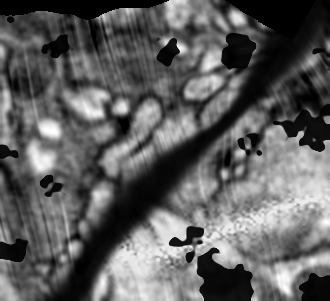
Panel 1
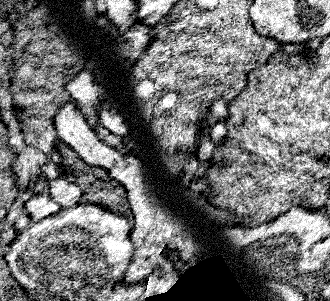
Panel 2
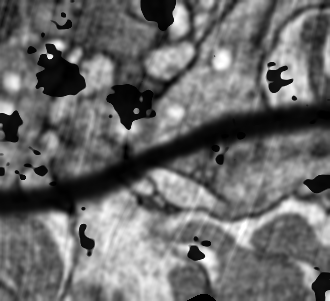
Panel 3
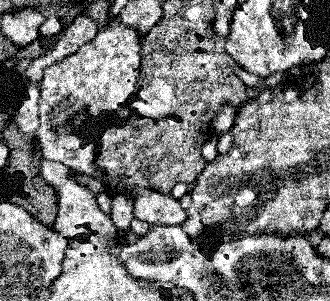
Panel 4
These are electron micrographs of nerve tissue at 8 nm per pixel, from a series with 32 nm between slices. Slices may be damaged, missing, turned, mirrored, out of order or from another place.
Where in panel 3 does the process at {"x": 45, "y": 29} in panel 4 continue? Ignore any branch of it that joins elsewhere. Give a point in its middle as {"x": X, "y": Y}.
{"x": 75, "y": 55}

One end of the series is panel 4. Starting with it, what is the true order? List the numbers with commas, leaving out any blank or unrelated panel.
4, 1, 3, 2

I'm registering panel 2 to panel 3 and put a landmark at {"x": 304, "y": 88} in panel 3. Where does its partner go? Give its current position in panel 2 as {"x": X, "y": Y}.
{"x": 288, "y": 18}

